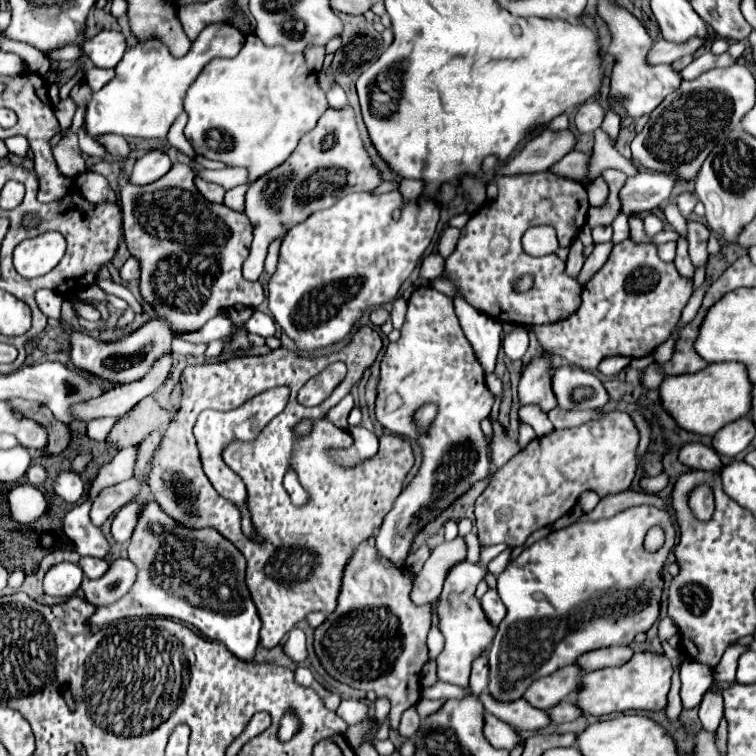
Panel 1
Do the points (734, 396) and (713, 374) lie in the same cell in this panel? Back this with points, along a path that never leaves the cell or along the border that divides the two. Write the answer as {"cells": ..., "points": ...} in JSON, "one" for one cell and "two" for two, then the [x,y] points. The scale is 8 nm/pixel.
{"cells":"one","points":[[722,385]]}

